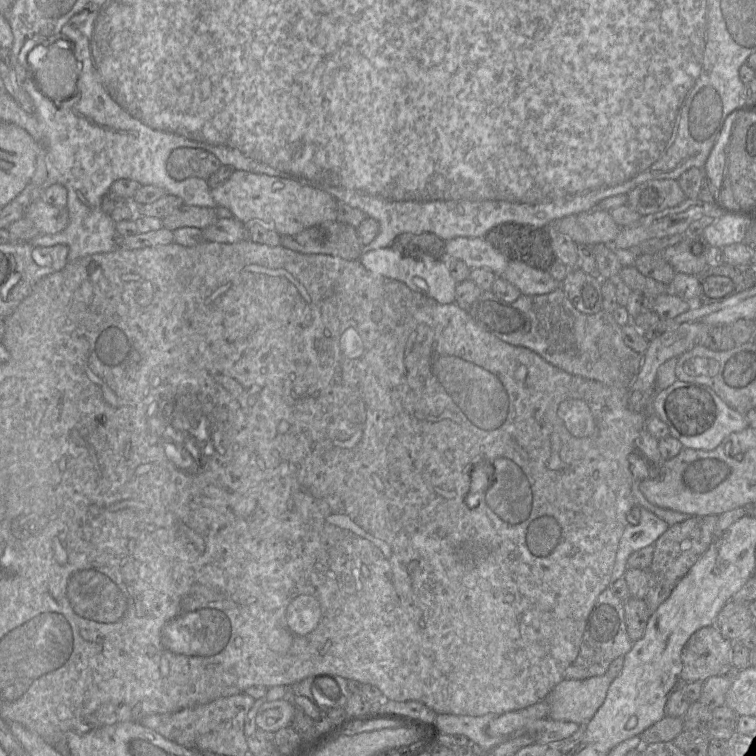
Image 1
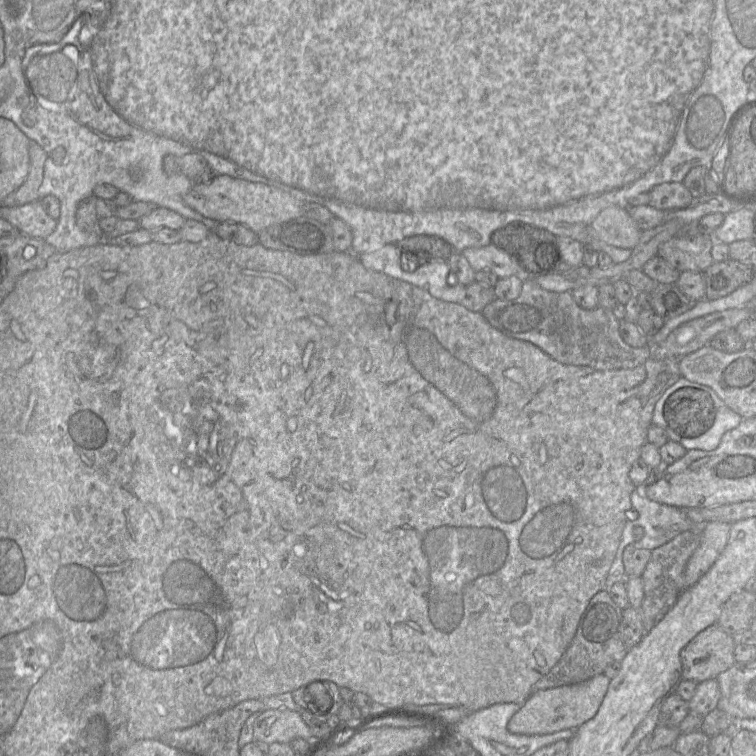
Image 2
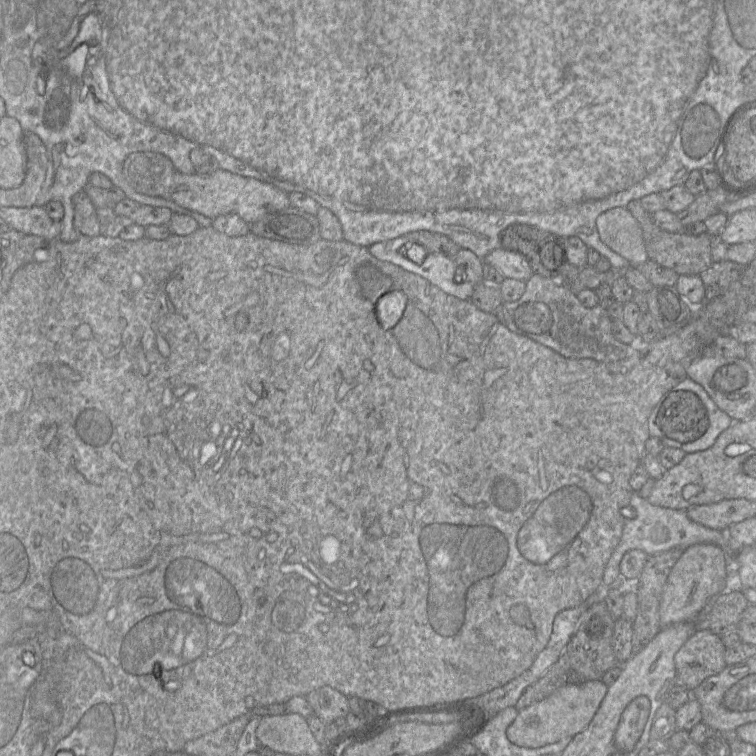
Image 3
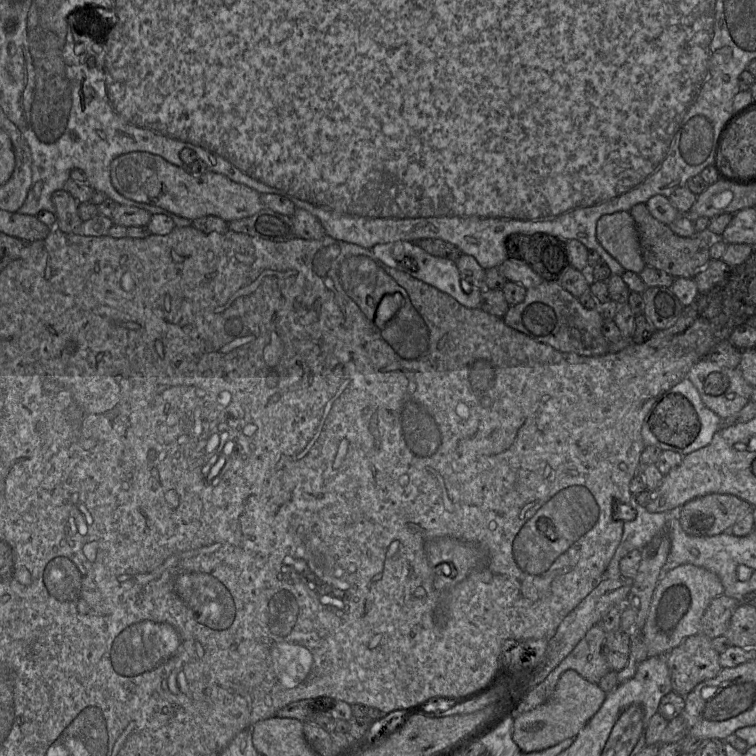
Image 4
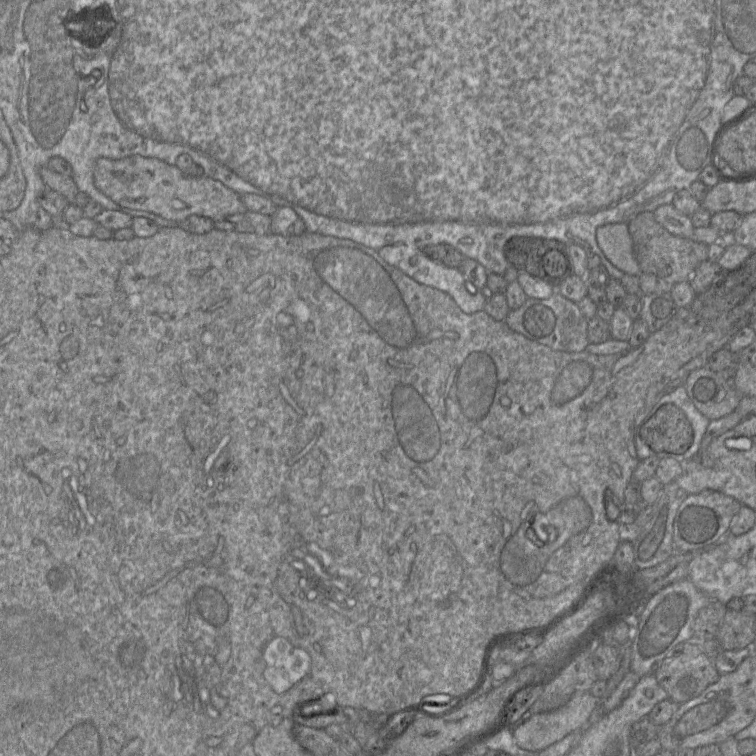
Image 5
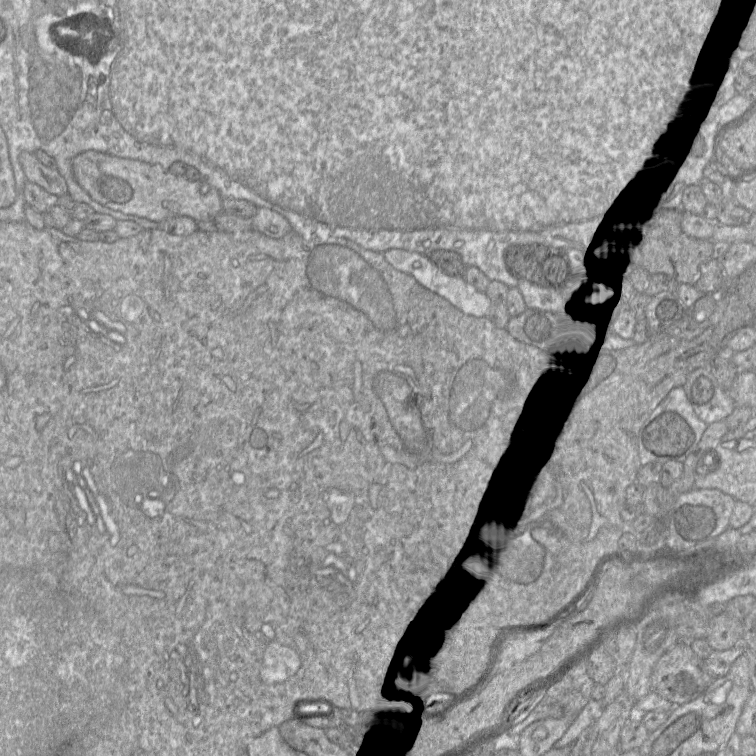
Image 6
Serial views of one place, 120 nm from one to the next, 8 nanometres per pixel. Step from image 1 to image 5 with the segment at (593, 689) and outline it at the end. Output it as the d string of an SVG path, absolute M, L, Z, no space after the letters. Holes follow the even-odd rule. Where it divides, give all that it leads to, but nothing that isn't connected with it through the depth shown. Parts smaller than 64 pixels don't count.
M590 691L576 692L563 706L545 713L535 714L512 732L517 746L523 750L539 752L562 740L568 734L581 732L597 709L599 700Z

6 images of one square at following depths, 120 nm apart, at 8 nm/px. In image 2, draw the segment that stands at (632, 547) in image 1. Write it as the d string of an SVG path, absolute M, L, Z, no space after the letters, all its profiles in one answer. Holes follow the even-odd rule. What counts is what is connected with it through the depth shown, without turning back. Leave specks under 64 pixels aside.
M636 488L633 491L631 504L632 508L638 512L638 518L632 522L627 521L624 526L617 553L606 578L605 589L611 588L616 582L625 580L623 553L628 545L632 545L637 549L648 549L651 551L666 544L680 533L696 526L682 509L652 501L643 494L641 489Z

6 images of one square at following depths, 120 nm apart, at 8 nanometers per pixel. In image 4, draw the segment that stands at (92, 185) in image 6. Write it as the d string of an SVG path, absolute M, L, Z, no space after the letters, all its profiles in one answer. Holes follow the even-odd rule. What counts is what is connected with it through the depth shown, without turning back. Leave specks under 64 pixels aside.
M134 151L118 156L111 162L110 173L116 193L127 200L126 206L134 206L134 202L146 203L192 221L204 216L218 216L229 223L254 215L264 207L260 193L244 184L211 171L192 175L149 152Z

